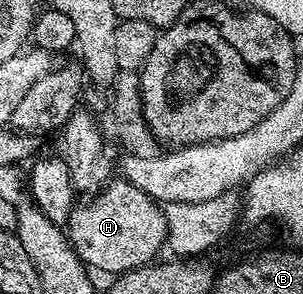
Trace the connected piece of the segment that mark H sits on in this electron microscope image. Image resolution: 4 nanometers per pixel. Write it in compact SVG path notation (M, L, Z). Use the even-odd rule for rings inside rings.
M111 179L87 204L90 204L87 208L72 207L64 225L70 247L87 269L95 273L131 272L133 268L155 263L159 259L158 251L167 247L166 214L159 201L126 180Z

